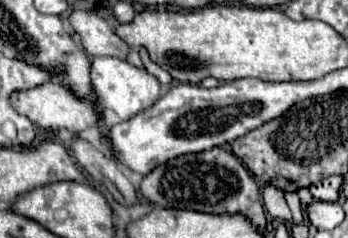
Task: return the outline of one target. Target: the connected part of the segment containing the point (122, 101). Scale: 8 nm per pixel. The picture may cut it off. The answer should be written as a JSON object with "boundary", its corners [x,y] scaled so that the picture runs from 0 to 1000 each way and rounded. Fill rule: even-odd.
{"boundary":[[[267,244],[261,252],[261,378],[290,429],[296,462],[325,462],[348,504],[371,504],[411,454],[428,454],[463,395],[457,336],[422,294],[399,294],[371,261],[336,244]]]}

